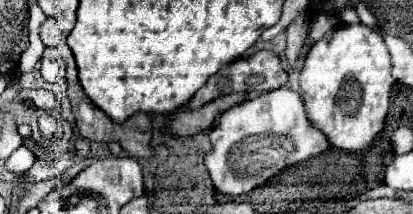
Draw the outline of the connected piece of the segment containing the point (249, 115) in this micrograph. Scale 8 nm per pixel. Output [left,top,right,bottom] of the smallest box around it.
[205,88,329,196]

